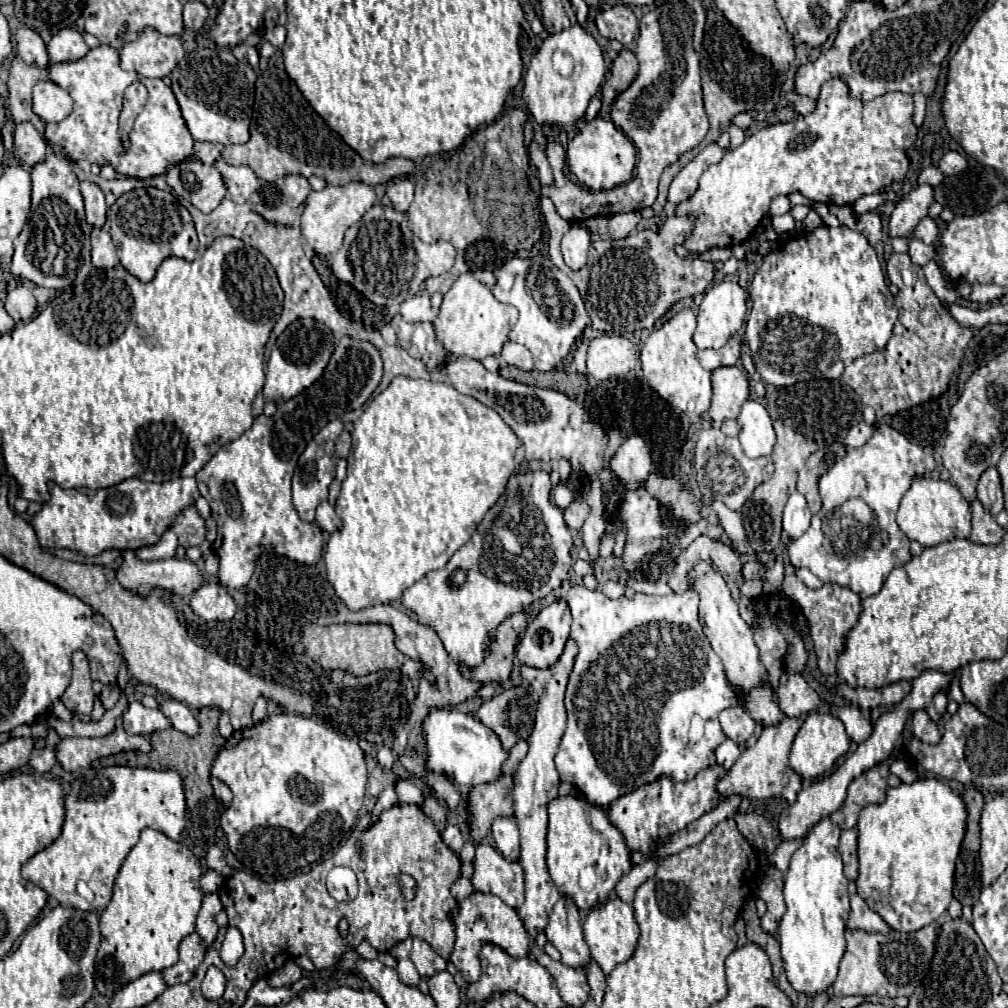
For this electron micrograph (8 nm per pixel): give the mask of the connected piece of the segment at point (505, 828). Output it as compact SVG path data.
M513 817L495 819L491 835L495 839L495 847L503 853L505 859L509 861L519 859L519 831L517 831L517 825L513 823Z

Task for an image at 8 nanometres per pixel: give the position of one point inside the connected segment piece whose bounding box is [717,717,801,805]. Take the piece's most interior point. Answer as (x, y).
(762, 771)

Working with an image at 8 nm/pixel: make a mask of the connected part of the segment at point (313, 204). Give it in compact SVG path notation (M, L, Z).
M351 181L343 187L327 185L323 191L313 191L307 199L307 207L301 215L301 235L307 241L307 247L319 255L319 257L329 257L335 253L341 243L343 243L343 233L357 223L365 211L369 211L375 203L375 191L373 187L365 183Z

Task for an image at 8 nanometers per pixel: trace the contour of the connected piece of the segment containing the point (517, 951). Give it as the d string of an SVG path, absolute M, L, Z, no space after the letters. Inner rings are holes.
M475 891L467 899L459 901L459 911L455 913L455 949L451 953L451 963L457 967L457 971L463 973L465 983L473 983L481 975L481 965L477 959L477 951L481 949L481 943L497 943L503 951L507 951L513 957L527 957L531 953L531 937L517 913L517 909L505 905L497 895L487 895Z

